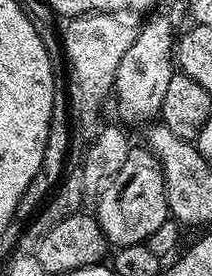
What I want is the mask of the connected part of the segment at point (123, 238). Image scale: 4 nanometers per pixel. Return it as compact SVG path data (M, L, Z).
M133 147L124 160L123 167L100 191L102 193L97 201L95 216L110 246L145 243L170 218L163 171L157 162L157 156L149 152L148 148Z

